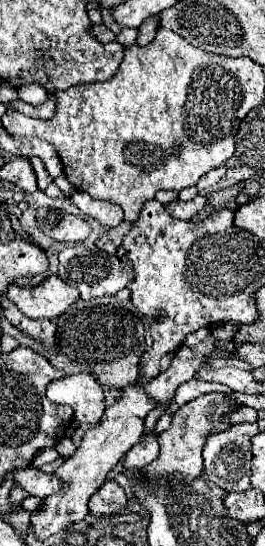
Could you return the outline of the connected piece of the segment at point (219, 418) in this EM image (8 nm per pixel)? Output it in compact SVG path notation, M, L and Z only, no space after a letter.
M208 393L208 395L200 395L192 401L188 401L186 405L182 405L174 415L172 415L172 423L166 431L162 431L158 435L158 443L160 443L160 455L156 461L152 461L144 471L144 475L154 481L160 475L186 475L186 477L198 477L202 473L202 447L206 443L206 439L214 433L226 431L230 427L226 419L226 415L234 409L238 409L240 405L224 393Z

